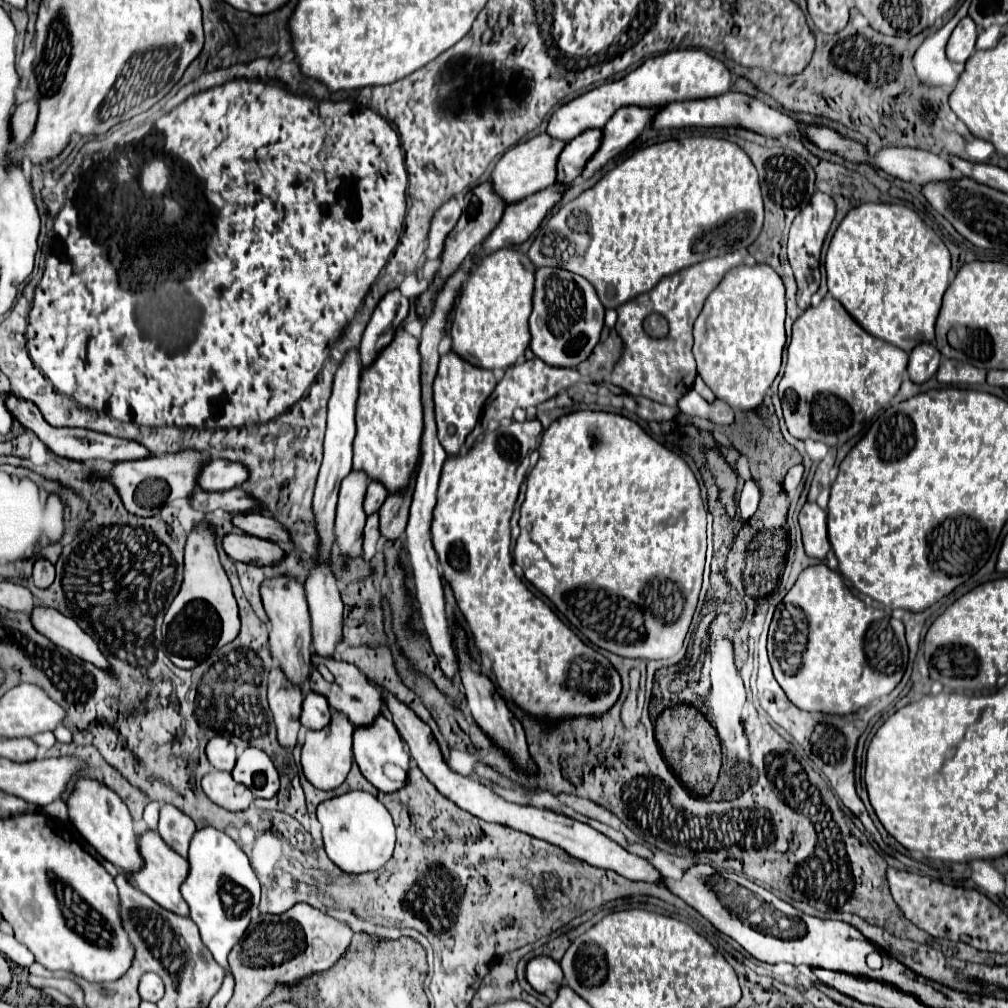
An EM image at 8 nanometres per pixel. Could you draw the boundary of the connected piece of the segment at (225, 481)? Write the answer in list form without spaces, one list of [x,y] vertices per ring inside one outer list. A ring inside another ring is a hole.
[[[209,459],[197,477],[197,485],[205,491],[227,491],[239,487],[249,477],[247,469],[239,463],[225,459]]]

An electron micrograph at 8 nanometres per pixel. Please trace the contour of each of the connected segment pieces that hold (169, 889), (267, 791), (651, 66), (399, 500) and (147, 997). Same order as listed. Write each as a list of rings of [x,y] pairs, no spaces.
[[[145,831],[139,837],[139,845],[141,845],[141,855],[145,859],[145,867],[133,875],[137,887],[147,893],[155,903],[159,903],[161,907],[165,907],[171,913],[177,913],[181,917],[189,917],[189,905],[185,903],[185,899],[181,897],[181,885],[189,873],[189,861],[185,857],[181,857],[179,853],[175,853],[155,831]]]
[[[247,747],[237,757],[237,765],[231,775],[235,781],[245,783],[245,787],[249,787],[255,797],[271,799],[279,791],[279,771],[271,757],[261,749]]]
[[[675,49],[657,57],[647,59],[637,69],[629,71],[623,79],[599,85],[573,101],[561,105],[549,119],[547,133],[555,139],[571,141],[587,129],[601,129],[613,117],[613,113],[623,105],[639,105],[639,107],[659,107],[673,101],[685,99],[701,99],[715,97],[729,91],[729,71],[719,61],[699,49]]]
[[[413,485],[405,493],[395,493],[385,499],[385,503],[379,509],[379,531],[381,537],[395,541],[405,533],[407,517],[409,517],[409,505],[411,505],[411,495],[413,495]]]
[[[145,973],[139,981],[139,995],[141,1001],[151,1001],[157,1003],[163,997],[163,981],[157,973]]]

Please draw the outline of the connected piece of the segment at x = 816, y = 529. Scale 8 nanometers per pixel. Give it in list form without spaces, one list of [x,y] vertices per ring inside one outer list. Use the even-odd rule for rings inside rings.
[[[805,503],[799,515],[799,525],[803,531],[805,553],[823,561],[831,549],[827,539],[827,513],[817,503]]]

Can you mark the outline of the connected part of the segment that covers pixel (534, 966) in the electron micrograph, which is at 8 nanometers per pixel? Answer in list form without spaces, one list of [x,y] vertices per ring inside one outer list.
[[[535,957],[527,963],[527,981],[537,993],[559,991],[563,985],[563,971],[551,957]]]

